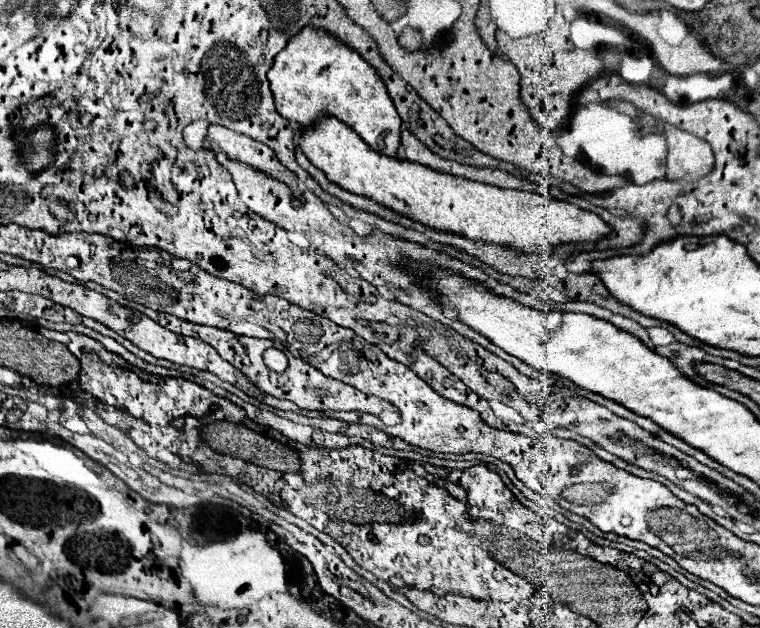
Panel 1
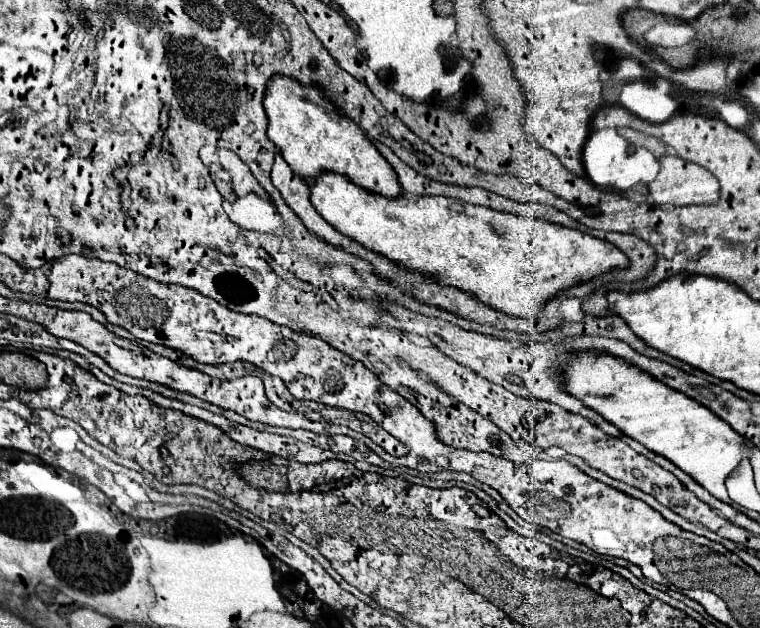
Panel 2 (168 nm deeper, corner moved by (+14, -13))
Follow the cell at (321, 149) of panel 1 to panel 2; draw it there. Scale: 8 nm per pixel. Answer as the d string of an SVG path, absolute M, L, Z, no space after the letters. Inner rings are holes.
M324 173L324 177L316 177L316 181L310 185L310 201L330 225L356 239L364 247L374 249L410 269L430 273L438 281L460 287L466 293L476 295L482 303L488 303L508 315L526 317L530 323L538 319L542 305L558 291L588 281L614 267L628 265L628 257L616 249L616 245L600 241L578 229L472 205L452 197L408 199L404 193L400 193L398 197L388 199L380 197L380 193L364 193L364 189L352 185L352 181L346 177L340 177L340 173Z

